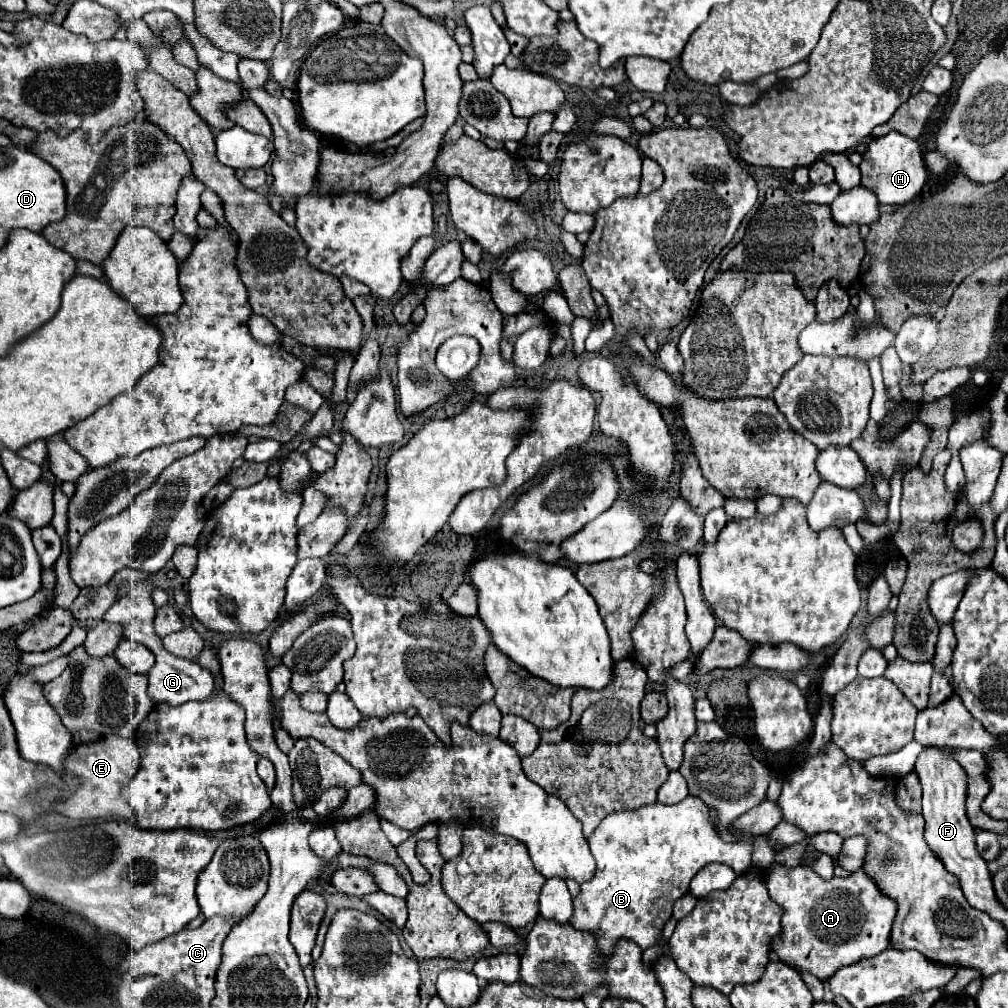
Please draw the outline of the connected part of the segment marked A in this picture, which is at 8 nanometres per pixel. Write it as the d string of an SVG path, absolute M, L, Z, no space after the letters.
M774 865L768 871L768 891L770 897L784 909L782 935L774 941L774 953L780 957L780 961L792 965L796 971L808 971L820 979L828 979L840 967L852 965L860 957L882 953L890 947L890 931L898 905L880 891L880 887L864 869L852 873L846 879L832 877L830 881L820 881L820 877L816 877L816 873L812 873L812 869L806 865L798 865L794 869Z

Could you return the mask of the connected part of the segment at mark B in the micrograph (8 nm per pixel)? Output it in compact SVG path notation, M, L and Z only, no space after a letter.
M686 797L676 805L652 803L636 811L610 813L596 827L596 833L588 837L590 851L596 859L596 873L592 881L580 885L582 891L578 897L574 897L574 915L570 925L576 929L592 931L598 937L598 947L604 953L610 953L612 945L620 937L628 937L636 941L642 949L656 945L660 941L662 927L672 917L674 901L688 893L688 885L692 877L706 863L724 863L738 875L752 865L752 841L744 839L736 843L726 843L716 833L718 831L710 821L710 809L698 797Z

